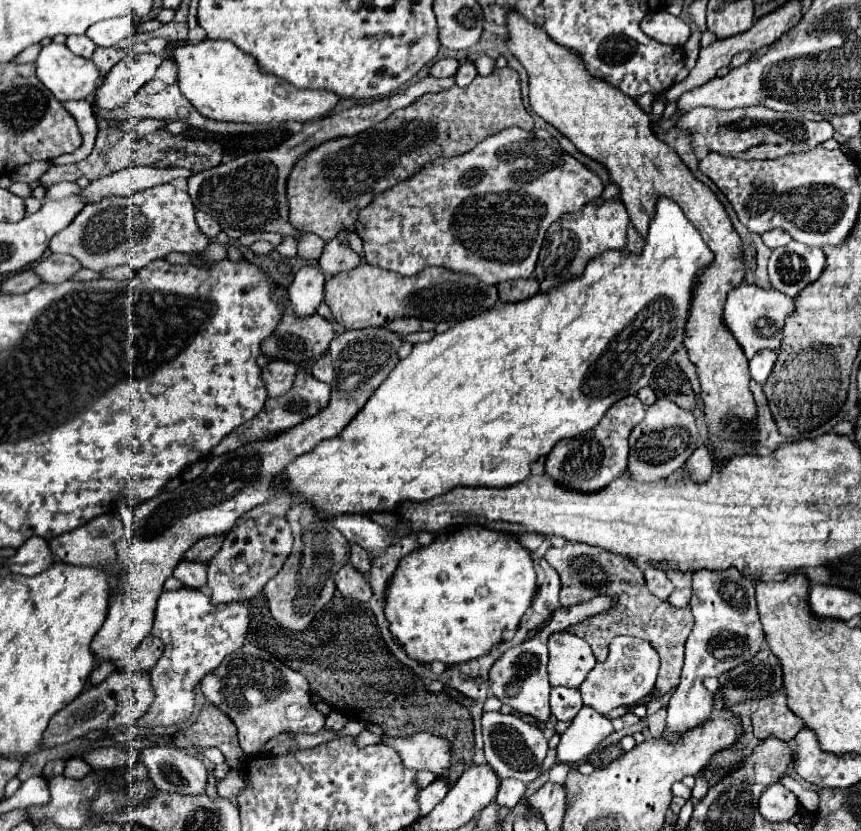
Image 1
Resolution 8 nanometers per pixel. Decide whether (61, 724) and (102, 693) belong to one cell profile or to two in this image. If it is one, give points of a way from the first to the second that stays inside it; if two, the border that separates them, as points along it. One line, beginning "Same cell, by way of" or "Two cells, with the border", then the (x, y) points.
Same cell, by way of (81, 713)

